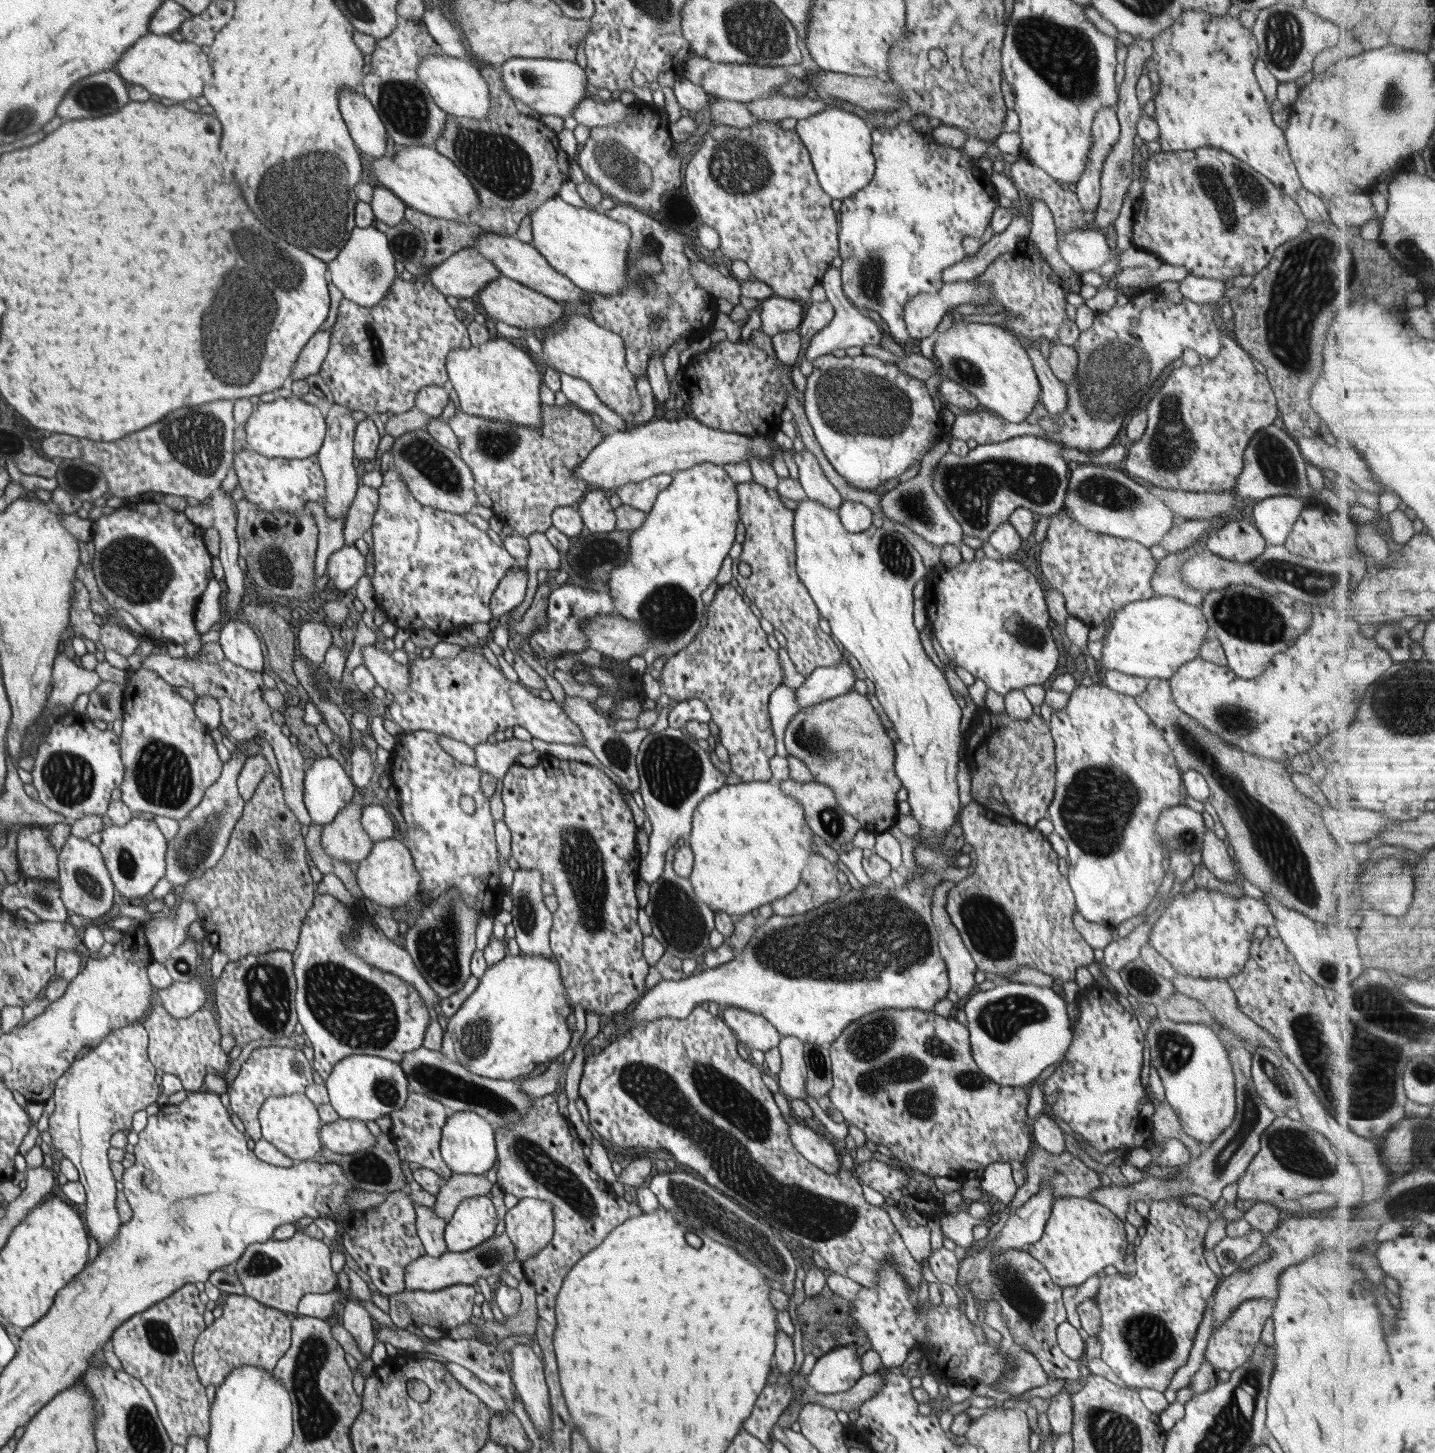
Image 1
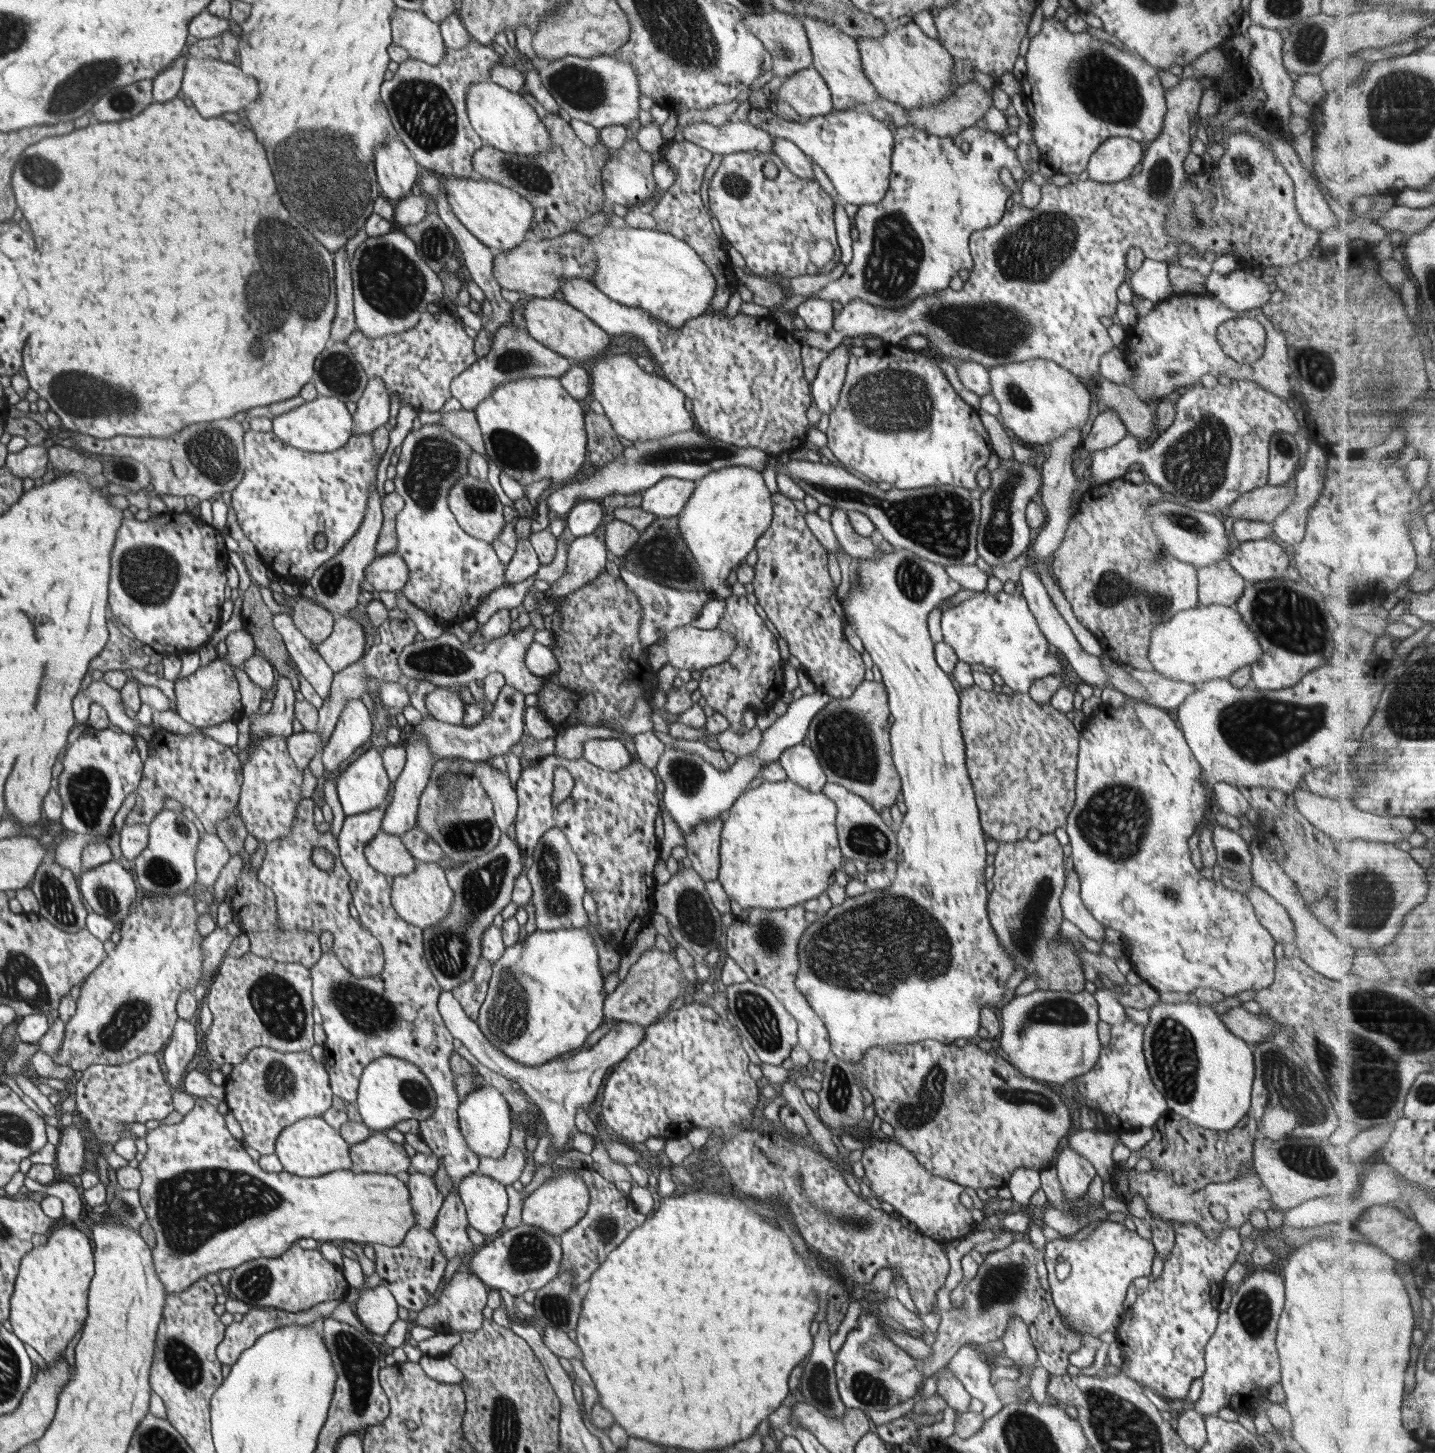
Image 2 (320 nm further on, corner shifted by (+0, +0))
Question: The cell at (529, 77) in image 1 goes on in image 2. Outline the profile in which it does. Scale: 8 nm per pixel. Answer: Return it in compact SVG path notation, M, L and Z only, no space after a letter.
M568 55L549 62L544 68L536 67L542 86L556 99L559 108L568 112L572 119L583 120L594 128L610 125L633 127L640 112L640 83L637 72L620 58L598 55L582 58Z

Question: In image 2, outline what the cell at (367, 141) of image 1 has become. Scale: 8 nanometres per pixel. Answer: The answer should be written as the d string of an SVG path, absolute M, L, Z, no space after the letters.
M387 139L375 148L376 174L384 197L400 200L412 192L418 178L415 155L398 139Z

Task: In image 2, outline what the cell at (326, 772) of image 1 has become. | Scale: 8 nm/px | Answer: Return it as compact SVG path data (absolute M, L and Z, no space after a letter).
M376 742L366 753L360 755L356 761L350 763L348 768L338 776L336 790L340 804L342 804L342 810L344 810L346 816L369 812L384 804L384 799L388 796L391 781L388 778L388 773L384 770L382 760L383 749L383 743Z

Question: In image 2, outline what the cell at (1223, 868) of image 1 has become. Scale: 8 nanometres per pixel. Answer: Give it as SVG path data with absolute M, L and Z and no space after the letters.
M1253 883L1246 896L1252 903L1256 918L1262 927L1268 929L1275 942L1280 942L1280 944L1295 942L1295 926L1292 926L1288 912L1275 898Z

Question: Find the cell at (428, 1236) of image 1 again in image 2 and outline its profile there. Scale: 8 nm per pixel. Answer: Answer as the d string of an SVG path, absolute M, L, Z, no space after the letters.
M412 1171L406 1183L411 1191L411 1205L417 1224L432 1230L442 1210L445 1195L438 1191L434 1176Z

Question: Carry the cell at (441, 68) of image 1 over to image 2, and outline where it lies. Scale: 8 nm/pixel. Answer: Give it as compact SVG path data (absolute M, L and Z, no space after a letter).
M491 80L476 82L468 88L467 113L484 142L502 152L528 157L553 148L553 136L533 106L520 93L511 92Z

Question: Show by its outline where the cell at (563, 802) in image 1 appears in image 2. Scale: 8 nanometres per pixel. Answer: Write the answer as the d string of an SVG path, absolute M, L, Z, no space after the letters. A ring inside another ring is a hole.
M556 754L545 756L531 766L521 772L515 789L518 800L518 813L515 819L516 844L526 856L531 856L547 830L560 827L560 832L564 832L568 844L572 846L576 858L580 861L587 892L596 901L599 922L596 925L588 924L584 928L591 932L595 940L599 965L606 978L618 971L620 959L631 950L642 928L651 925L650 895L657 885L653 872L659 861L659 842L654 831L656 815L661 811L660 798L656 796L657 776L640 761L634 761L620 771L611 772L597 768L584 757L568 760ZM560 767L568 770L574 778L574 788L570 796L554 808L552 804L554 770ZM606 932L616 938L618 945L609 946L604 941L602 934Z

